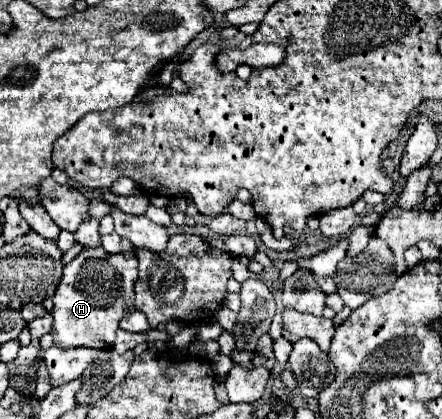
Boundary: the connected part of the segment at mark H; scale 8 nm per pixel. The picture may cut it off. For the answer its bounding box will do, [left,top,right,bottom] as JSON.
[52,248,138,350]

